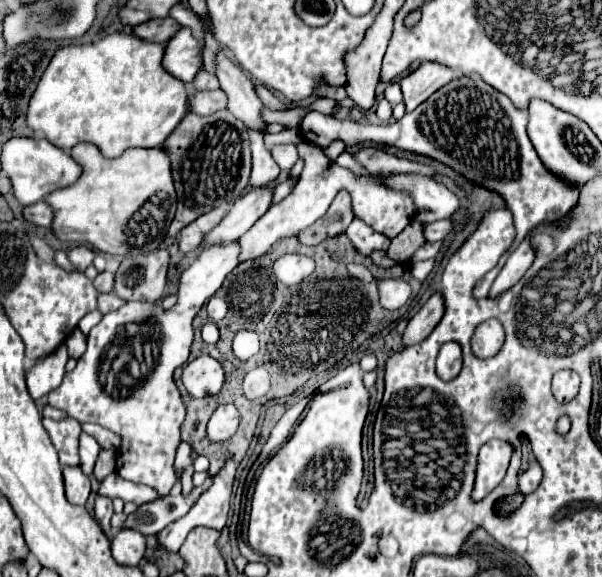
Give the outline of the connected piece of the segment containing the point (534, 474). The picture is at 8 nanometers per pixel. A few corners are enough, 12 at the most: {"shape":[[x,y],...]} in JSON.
{"shape":[[533,460],[519,474],[523,494],[539,486],[541,466]]}

